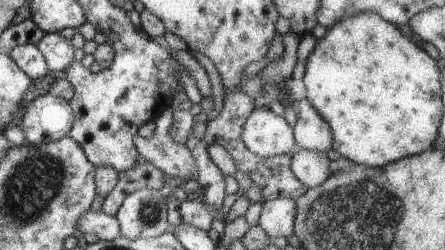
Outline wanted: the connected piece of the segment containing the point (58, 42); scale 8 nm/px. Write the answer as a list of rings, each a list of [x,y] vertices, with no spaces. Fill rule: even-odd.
[[[58,32],[45,34],[36,46],[46,59],[51,71],[64,70],[75,60],[75,48],[72,40],[61,36]]]

